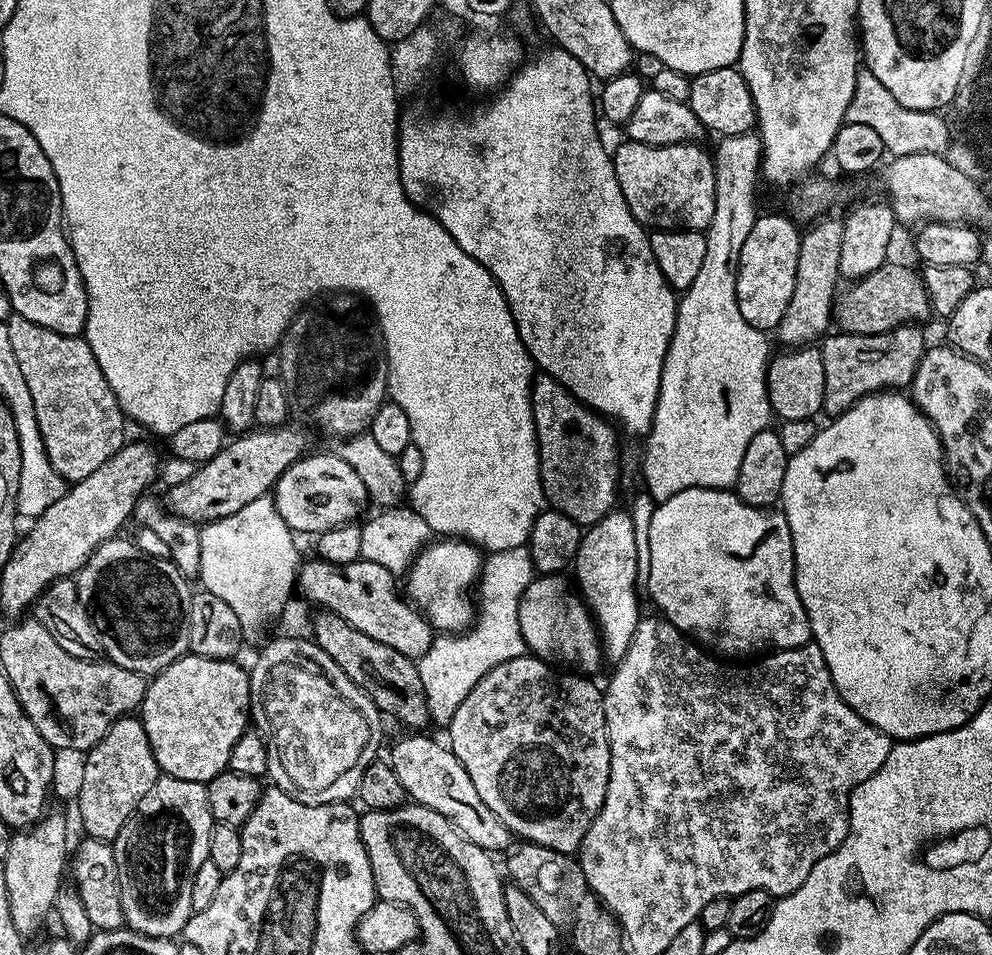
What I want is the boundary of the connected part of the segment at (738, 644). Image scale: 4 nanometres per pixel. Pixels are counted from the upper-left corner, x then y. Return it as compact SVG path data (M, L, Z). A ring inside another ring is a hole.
M691 488L690 490L682 490L678 494L674 494L668 500L659 501L655 505L656 509L652 512L652 517L648 520L648 544L646 540L646 580L648 576L648 592L652 595L652 600L657 604L659 615L663 619L670 621L679 632L685 634L693 634L697 632L700 635L699 643L703 645L705 649L711 650L713 653L719 654L721 657L729 658L728 656L740 656L736 658L744 658L747 652L756 652L755 654L763 653L765 650L779 650L781 648L797 648L803 644L809 643L812 640L812 631L810 630L810 622L808 621L808 615L806 610L802 606L800 601L800 595L796 589L796 563L794 562L794 550L792 549L792 535L790 534L790 526L788 525L788 519L784 517L783 511L777 510L775 507L756 507L754 505L748 505L742 500L735 491L725 490L722 488Z

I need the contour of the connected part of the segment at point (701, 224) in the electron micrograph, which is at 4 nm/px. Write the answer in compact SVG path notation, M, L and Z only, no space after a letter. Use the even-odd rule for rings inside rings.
M623 141L613 151L615 177L629 207L637 207L638 219L645 229L688 229L704 232L716 213L716 165L711 151L696 142L648 146Z

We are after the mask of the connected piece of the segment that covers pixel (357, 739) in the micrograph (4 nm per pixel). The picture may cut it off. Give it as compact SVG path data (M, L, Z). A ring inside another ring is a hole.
M284 636L281 640L272 640L260 652L260 657L256 660L256 665L250 668L250 683L252 685L251 707L256 708L264 715L263 727L266 729L266 739L268 741L268 775L267 779L271 781L275 787L281 788L286 794L290 794L292 800L298 802L306 802L307 804L338 804L348 802L353 799L358 790L358 782L362 782L362 770L366 770L366 766L370 766L372 760L377 759L380 744L375 740L376 727L382 721L382 713L380 707L367 696L366 693L360 691L358 685L350 682L350 678L346 678L346 674L342 674L342 670L330 658L330 654L326 654L326 650L322 650L311 639L295 640L292 636Z

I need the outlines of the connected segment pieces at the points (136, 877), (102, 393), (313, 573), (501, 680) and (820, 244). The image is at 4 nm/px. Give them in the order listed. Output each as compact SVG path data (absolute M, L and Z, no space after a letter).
M160 775L146 790L142 802L138 802L136 813L129 818L124 831L111 841L120 901L124 923L132 931L143 936L154 938L176 938L183 933L186 922L192 917L192 891L194 890L194 874L198 874L198 866L208 860L210 850L210 834L214 821L210 814L210 798L206 798L205 785L190 782L186 778Z
M15 314L7 323L11 347L34 400L42 442L54 470L67 482L94 474L126 443L124 411L98 366L98 358L94 358L94 350L83 335L58 334Z
M313 558L305 559L300 565L298 588L304 591L306 599L317 604L317 609L338 614L338 618L350 622L354 630L370 634L370 638L398 650L398 654L419 658L430 650L434 629L420 609L405 599L401 589L400 592L396 589L396 580L397 577L386 570L386 566L378 566L378 562L363 558L346 565Z
M525 654L514 658L510 662L502 662L502 666L494 666L490 674L486 674L466 694L462 701L462 706L454 713L454 718L446 725L447 743L450 745L453 754L466 766L466 774L470 774L470 782L474 782L474 787L478 789L478 794L482 797L482 802L502 818L505 826L512 831L521 841L530 844L541 844L550 850L576 854L580 851L580 843L586 838L586 830L594 822L594 818L600 812L602 802L606 798L606 786L610 778L610 738L606 730L606 718L604 717L604 698L601 689L596 689L595 679L584 674L573 674L568 670L557 670L551 664L545 664L539 656L535 654Z
M828 214L809 223L808 232L806 228L801 235L794 294L790 294L786 314L782 314L782 322L778 329L780 340L784 343L781 345L815 345L829 331L828 323L830 325L833 323L832 306L838 295L838 285L842 280L838 261L842 251L844 221L839 215L837 217L832 215L836 214Z

